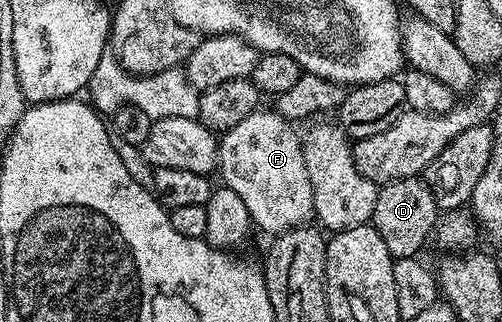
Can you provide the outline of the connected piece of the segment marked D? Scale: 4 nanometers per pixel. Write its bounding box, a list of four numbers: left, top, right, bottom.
[372,176,440,257]

